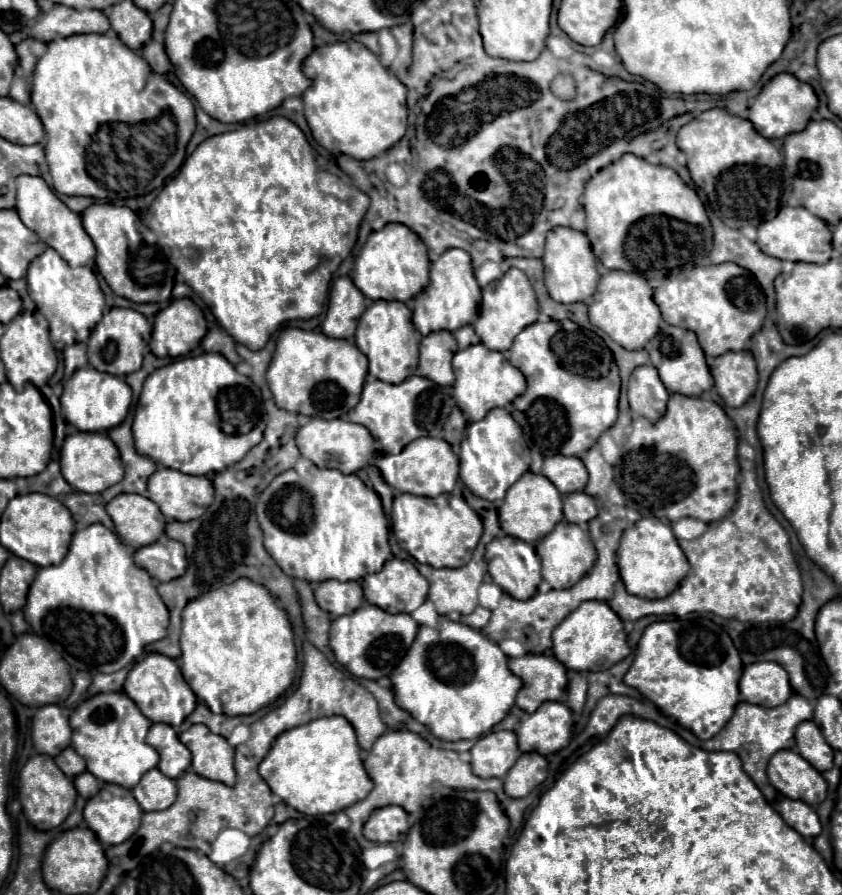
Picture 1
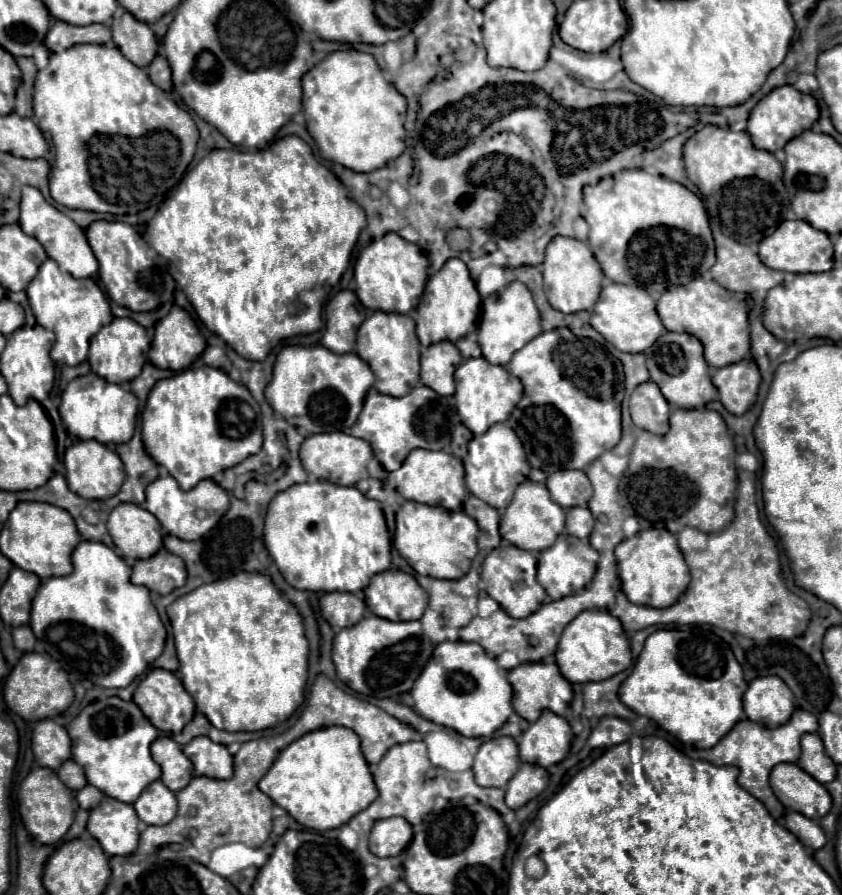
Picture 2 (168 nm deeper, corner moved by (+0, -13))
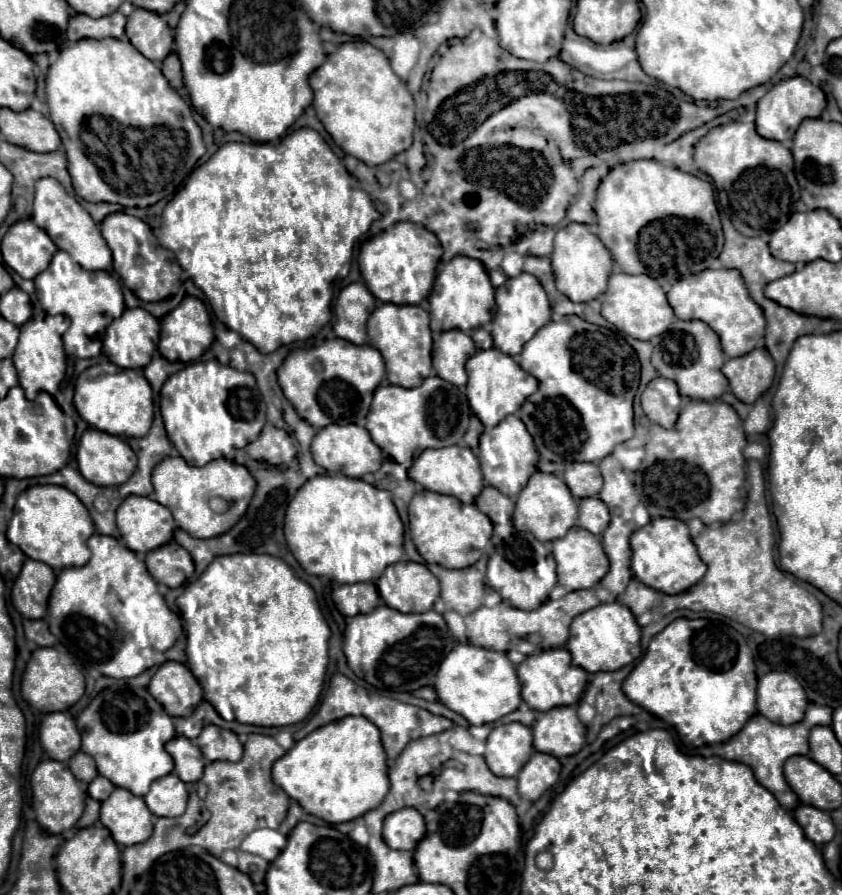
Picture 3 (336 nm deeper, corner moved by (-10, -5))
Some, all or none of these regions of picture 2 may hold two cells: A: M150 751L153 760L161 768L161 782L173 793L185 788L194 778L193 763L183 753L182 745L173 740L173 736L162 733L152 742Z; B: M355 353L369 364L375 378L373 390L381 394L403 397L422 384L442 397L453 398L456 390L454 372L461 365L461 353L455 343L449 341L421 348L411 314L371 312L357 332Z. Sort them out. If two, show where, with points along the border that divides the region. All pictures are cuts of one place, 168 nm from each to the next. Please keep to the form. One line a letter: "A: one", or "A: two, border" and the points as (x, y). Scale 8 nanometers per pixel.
A: one
B: two, border (421, 348), (419, 351), (419, 381), (421, 383)

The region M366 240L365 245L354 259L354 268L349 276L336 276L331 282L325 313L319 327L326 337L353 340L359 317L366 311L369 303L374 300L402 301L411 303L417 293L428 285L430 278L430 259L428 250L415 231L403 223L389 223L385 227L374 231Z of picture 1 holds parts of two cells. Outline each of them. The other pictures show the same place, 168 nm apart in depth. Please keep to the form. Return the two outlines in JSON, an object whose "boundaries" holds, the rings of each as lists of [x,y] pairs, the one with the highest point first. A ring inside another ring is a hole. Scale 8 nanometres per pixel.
{"boundaries":[[[[389,223],[374,231],[354,259],[350,278],[366,295],[369,302],[374,300],[402,301],[411,303],[417,293],[428,285],[430,259],[428,250],[415,231],[403,223]]],[[[350,276],[334,277],[319,331],[326,337],[353,340],[359,317],[369,303]]]]}

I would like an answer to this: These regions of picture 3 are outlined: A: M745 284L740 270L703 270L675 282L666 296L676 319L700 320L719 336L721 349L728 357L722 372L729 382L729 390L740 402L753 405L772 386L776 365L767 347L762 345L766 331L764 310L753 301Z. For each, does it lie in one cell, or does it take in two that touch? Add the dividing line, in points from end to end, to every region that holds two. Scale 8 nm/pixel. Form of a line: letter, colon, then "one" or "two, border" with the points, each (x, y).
A: two, border (762, 345), (742, 355), (728, 359)

